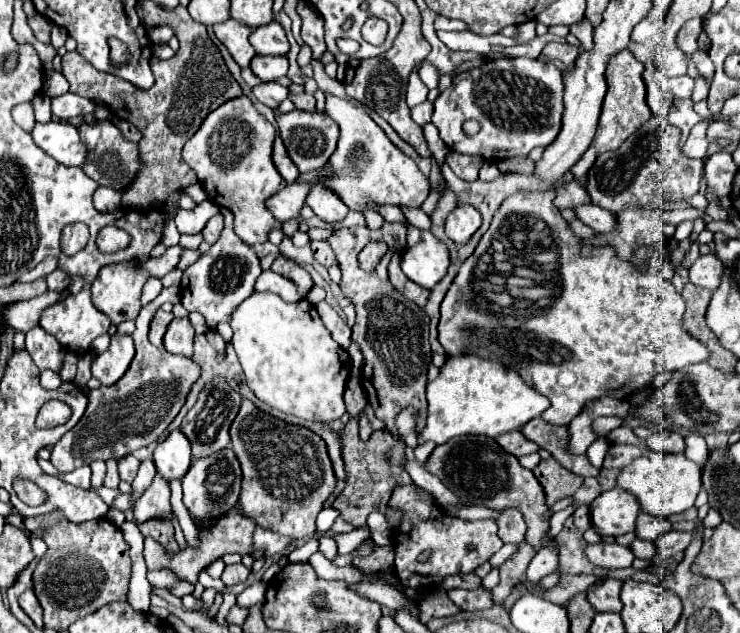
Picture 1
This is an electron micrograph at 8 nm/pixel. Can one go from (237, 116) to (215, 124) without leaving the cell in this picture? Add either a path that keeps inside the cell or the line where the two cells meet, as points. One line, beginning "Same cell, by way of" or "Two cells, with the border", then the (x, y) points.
Same cell, by way of (226, 118)

